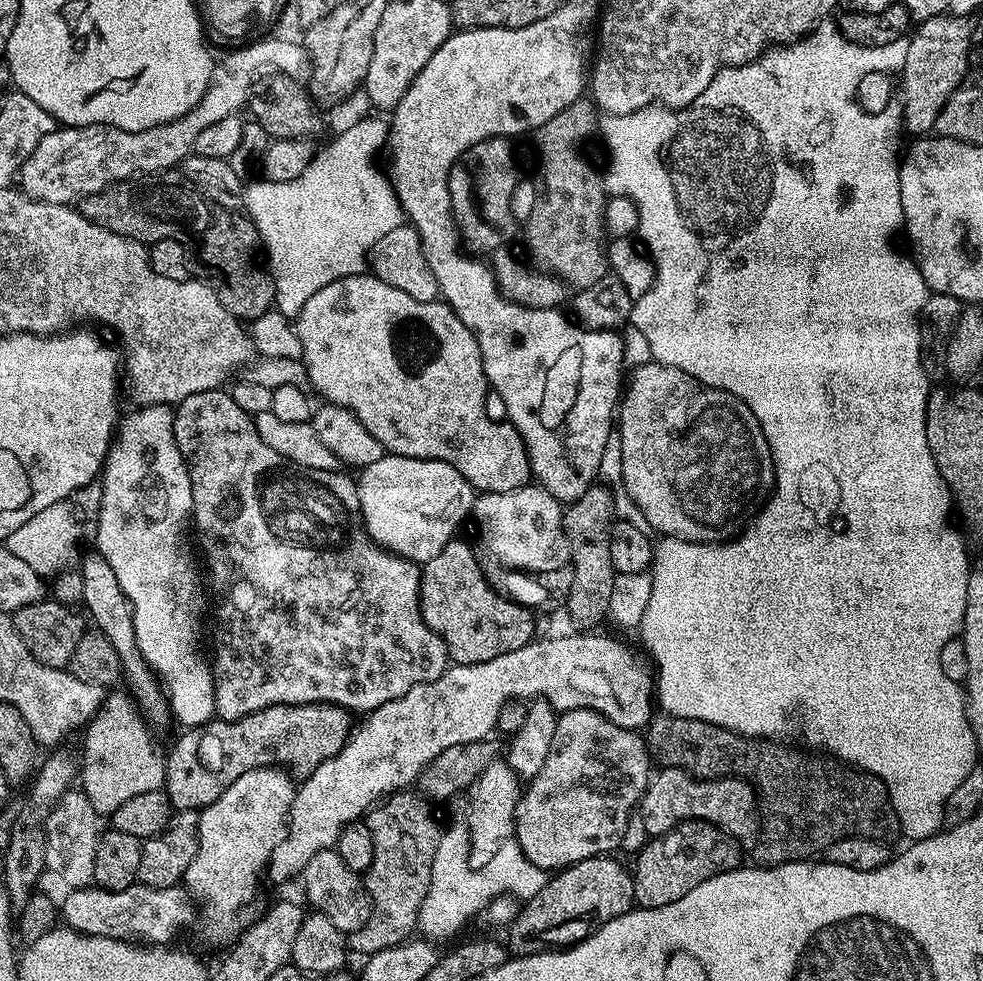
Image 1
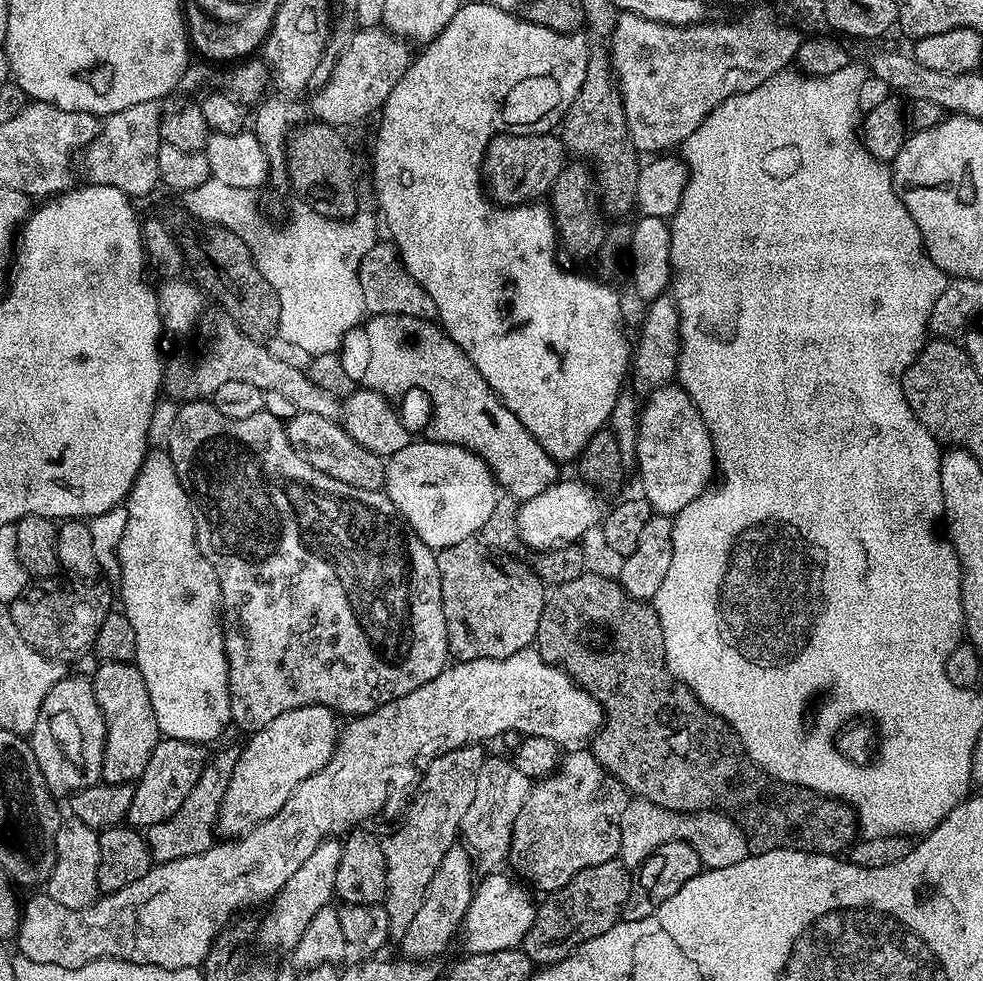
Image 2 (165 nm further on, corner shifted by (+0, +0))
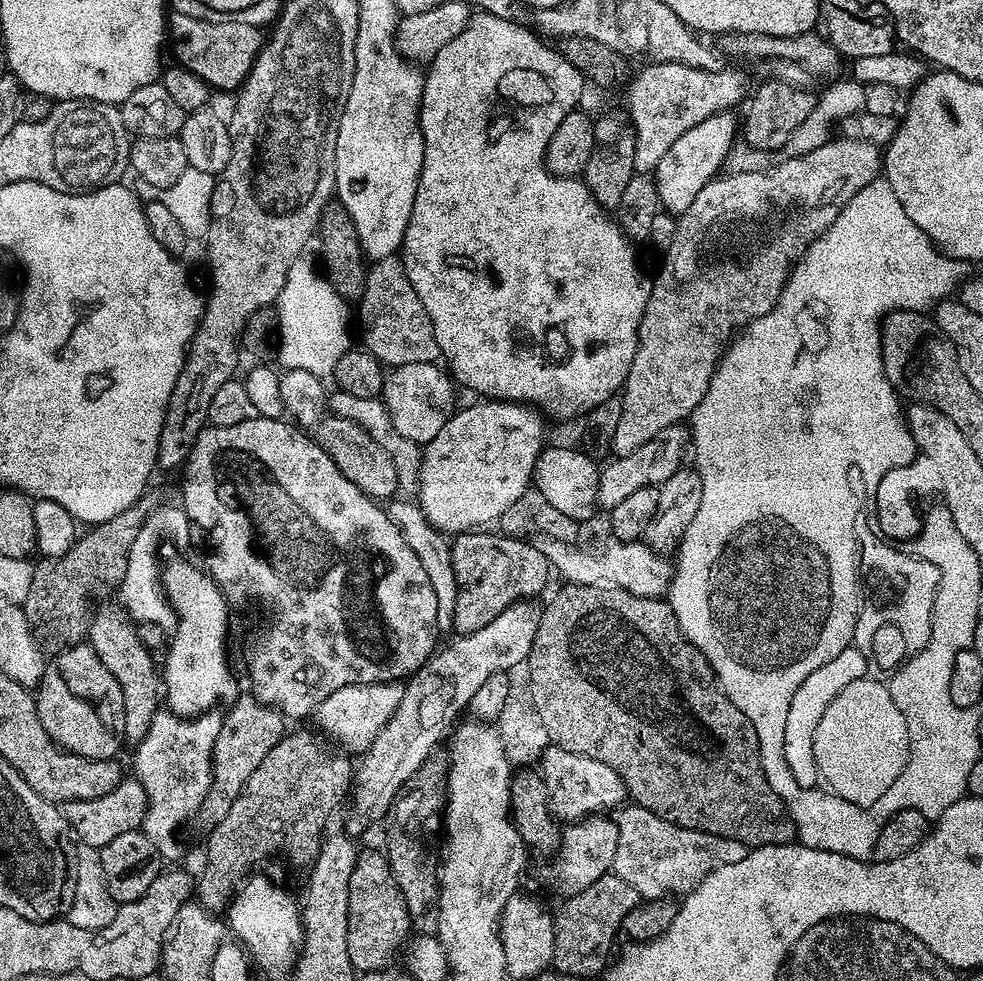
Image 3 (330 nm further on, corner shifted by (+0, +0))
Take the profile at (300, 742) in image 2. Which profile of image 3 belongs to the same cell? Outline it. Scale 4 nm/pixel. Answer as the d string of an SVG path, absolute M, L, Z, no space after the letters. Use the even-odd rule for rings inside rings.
M393 682L390 684L351 684L342 686L342 690L334 690L326 702L317 706L314 713L315 727L329 741L337 740L339 747L345 753L362 754L378 738L382 726L390 722L394 710L398 710L398 702L402 702L404 684Z

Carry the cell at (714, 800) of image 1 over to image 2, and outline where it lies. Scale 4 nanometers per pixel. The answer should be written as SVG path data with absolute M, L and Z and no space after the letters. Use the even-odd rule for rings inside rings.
M629 799L626 810L622 813L622 842L620 843L619 861L629 870L639 869L644 859L654 854L658 846L666 842L685 840L694 845L700 855L700 863L705 869L725 868L742 862L750 855L748 839L739 824L731 816L715 810L710 812L675 812L658 806L649 800Z

